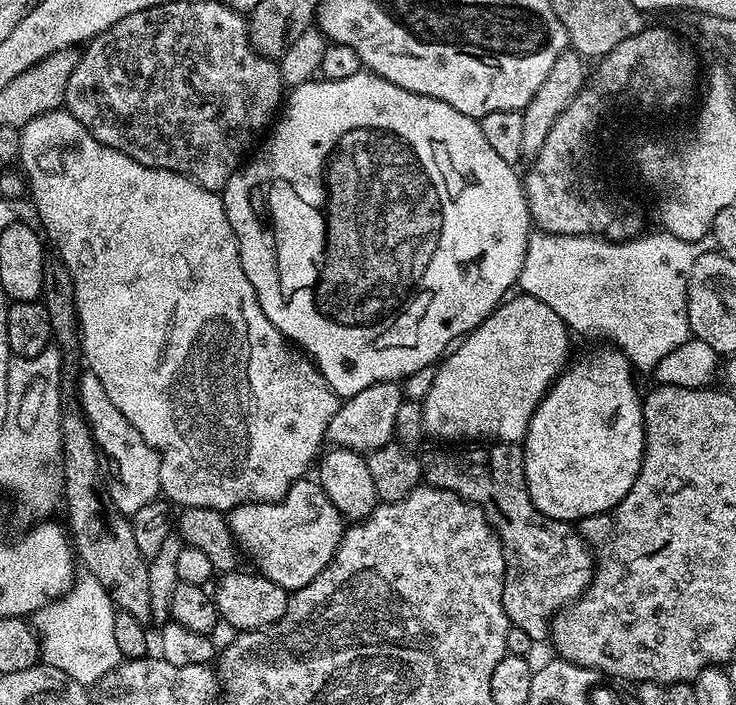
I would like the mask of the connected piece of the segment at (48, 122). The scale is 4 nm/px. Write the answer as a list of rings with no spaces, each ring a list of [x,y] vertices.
[[[67,110],[44,112],[24,124],[20,129],[18,164],[26,177],[27,191],[32,191],[32,200],[40,215],[39,227],[47,243],[60,251],[58,259],[72,275],[80,348],[88,363],[87,371],[96,375],[110,402],[114,402],[114,406],[126,414],[126,422],[130,422],[130,426],[134,426],[134,430],[138,430],[138,434],[142,434],[142,438],[146,438],[150,447],[159,454],[161,493],[180,508],[206,506],[222,513],[240,504],[282,499],[290,486],[301,479],[307,473],[304,471],[311,464],[313,467],[314,461],[321,455],[320,443],[325,443],[330,418],[334,418],[342,400],[332,391],[326,378],[322,378],[316,365],[292,341],[287,340],[262,312],[258,294],[254,294],[254,286],[250,286],[250,278],[246,278],[246,270],[242,270],[238,238],[234,226],[230,226],[230,218],[226,218],[223,195],[206,190],[188,176],[151,168],[98,142],[98,138],[90,135],[86,126],[82,126],[82,122],[78,122],[78,118],[74,118]]]

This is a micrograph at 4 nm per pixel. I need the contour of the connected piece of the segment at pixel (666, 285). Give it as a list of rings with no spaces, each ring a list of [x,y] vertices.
[[[657,230],[653,236],[637,235],[630,240],[614,241],[598,236],[555,236],[549,232],[533,231],[528,238],[526,258],[518,288],[523,295],[546,302],[558,318],[562,318],[573,333],[605,336],[631,362],[633,369],[651,373],[662,358],[690,338],[688,326],[688,275],[700,257],[699,243],[671,236]]]

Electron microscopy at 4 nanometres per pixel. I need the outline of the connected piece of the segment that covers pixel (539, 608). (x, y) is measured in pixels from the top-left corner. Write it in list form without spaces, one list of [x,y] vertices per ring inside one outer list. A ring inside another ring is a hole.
[[[488,442],[483,446],[436,446],[433,452],[423,453],[422,463],[424,465],[423,479],[427,481],[433,488],[445,488],[454,494],[458,494],[463,500],[469,500],[472,504],[477,504],[484,512],[489,524],[492,525],[496,536],[500,539],[500,544],[504,547],[504,589],[502,590],[502,606],[508,615],[508,623],[521,630],[526,630],[535,642],[547,641],[552,630],[552,620],[563,610],[567,608],[573,600],[576,600],[581,593],[588,588],[588,584],[592,581],[592,573],[594,571],[594,553],[588,547],[583,536],[569,521],[555,520],[546,514],[542,514],[542,510],[538,510],[538,506],[534,506],[534,502],[530,498],[530,490],[526,486],[526,474],[524,473],[524,450],[520,444],[505,444],[503,442]]]

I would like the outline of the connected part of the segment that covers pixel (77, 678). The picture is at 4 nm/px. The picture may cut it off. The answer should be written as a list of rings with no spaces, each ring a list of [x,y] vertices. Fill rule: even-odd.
[[[81,575],[59,600],[49,600],[34,613],[34,627],[40,637],[43,663],[62,670],[74,682],[94,686],[110,670],[122,663],[118,645],[114,642],[114,618],[118,609],[110,594],[94,577]]]

